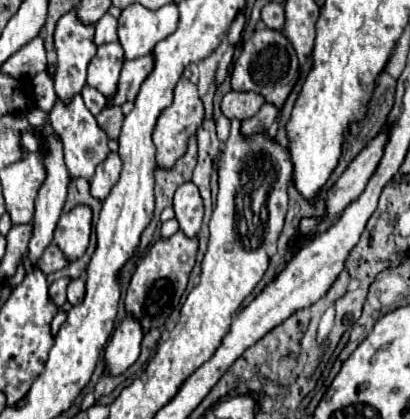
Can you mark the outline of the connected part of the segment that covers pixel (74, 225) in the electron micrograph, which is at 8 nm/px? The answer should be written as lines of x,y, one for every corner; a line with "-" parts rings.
78,205
68,213
62,213
54,231
54,243
60,247
68,261
80,259
88,249
92,231
92,211
86,205

